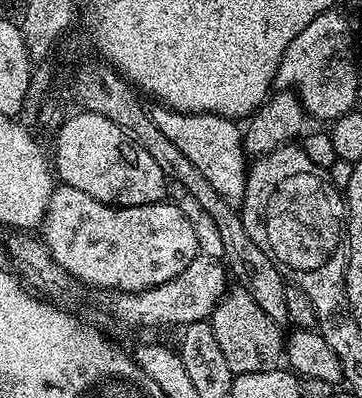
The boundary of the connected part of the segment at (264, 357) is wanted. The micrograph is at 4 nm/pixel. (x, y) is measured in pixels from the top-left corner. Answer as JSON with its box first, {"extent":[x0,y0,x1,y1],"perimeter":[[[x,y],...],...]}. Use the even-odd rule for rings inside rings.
{"extent":[211,286,286,374],"perimeter":[[[244,286],[233,287],[226,291],[222,300],[218,300],[211,317],[215,342],[219,342],[227,366],[231,366],[235,374],[259,374],[263,370],[282,367],[286,342],[283,332],[281,336],[282,325],[276,324],[271,318],[267,318],[267,314],[263,314],[259,302],[251,298]]]}

